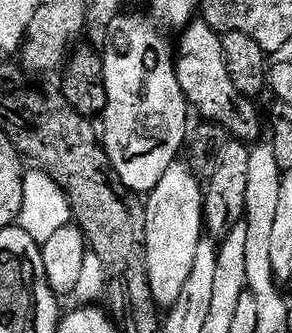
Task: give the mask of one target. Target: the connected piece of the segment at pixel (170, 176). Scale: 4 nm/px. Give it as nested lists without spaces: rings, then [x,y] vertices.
[[[180,159],[175,161],[169,167],[169,171],[165,171],[165,175],[161,175],[161,183],[157,183],[157,187],[146,198],[147,206],[147,222],[145,223],[145,239],[147,240],[147,266],[149,267],[149,285],[153,287],[153,297],[160,307],[170,307],[177,303],[177,297],[181,295],[181,291],[185,288],[185,283],[189,280],[189,273],[193,271],[193,259],[197,256],[197,247],[205,239],[205,222],[203,219],[203,194],[204,186],[199,185],[200,178],[197,176],[194,169],[186,160]]]

